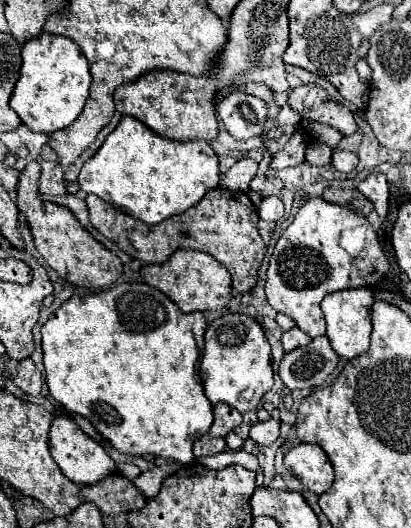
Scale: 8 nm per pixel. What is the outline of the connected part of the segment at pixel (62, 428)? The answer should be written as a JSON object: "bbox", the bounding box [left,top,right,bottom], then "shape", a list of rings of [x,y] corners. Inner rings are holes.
{"bbox":[48,415,114,485],"shape":[[[60,415],[52,419],[50,425],[50,437],[48,437],[48,445],[50,445],[50,455],[54,457],[54,461],[58,463],[58,467],[62,469],[62,473],[76,483],[82,485],[90,485],[90,483],[98,483],[100,479],[104,479],[106,475],[114,473],[114,461],[110,459],[110,455],[104,451],[104,447],[100,443],[96,443],[94,439],[90,439],[70,417]]]}

